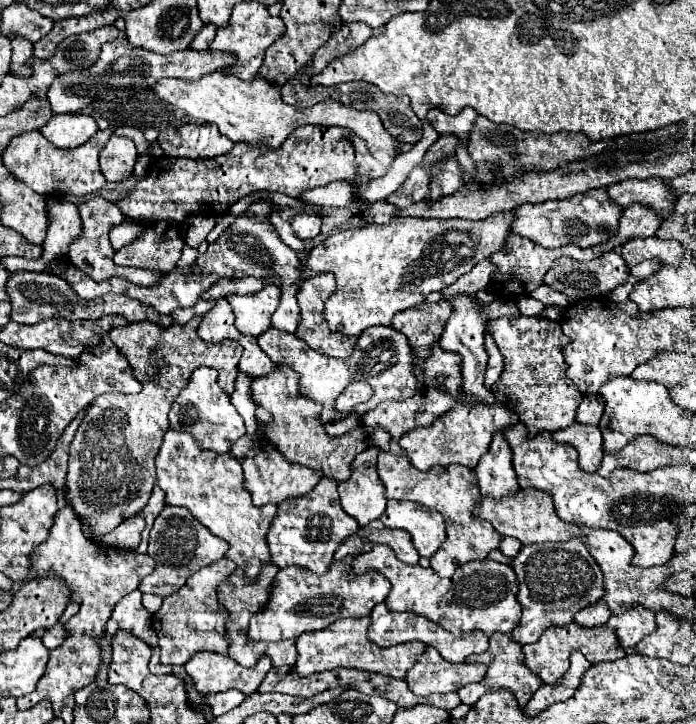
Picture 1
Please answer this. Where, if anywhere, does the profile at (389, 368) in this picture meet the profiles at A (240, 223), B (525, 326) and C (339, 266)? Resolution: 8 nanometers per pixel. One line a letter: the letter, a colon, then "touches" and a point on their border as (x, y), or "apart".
A: touches (282, 330)
B: apart
C: touches (373, 326)

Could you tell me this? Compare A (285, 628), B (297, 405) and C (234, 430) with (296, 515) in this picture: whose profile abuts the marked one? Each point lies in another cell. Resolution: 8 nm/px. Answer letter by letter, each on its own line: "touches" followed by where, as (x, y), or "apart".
A: touches (308, 569)
B: touches (332, 478)
C: apart

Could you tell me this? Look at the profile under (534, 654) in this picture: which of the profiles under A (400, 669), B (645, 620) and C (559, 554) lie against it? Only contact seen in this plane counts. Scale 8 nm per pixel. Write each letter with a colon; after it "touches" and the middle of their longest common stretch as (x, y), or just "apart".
A: apart
B: touches (616, 635)
C: touches (548, 629)

